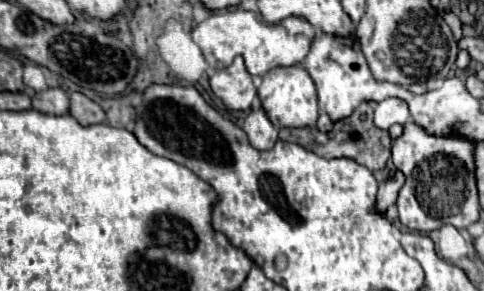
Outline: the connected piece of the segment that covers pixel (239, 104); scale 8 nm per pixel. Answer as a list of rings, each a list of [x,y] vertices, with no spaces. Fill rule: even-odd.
[[[236,56],[228,68],[216,70],[210,78],[210,88],[232,110],[248,110],[256,98],[256,88],[242,56]]]

